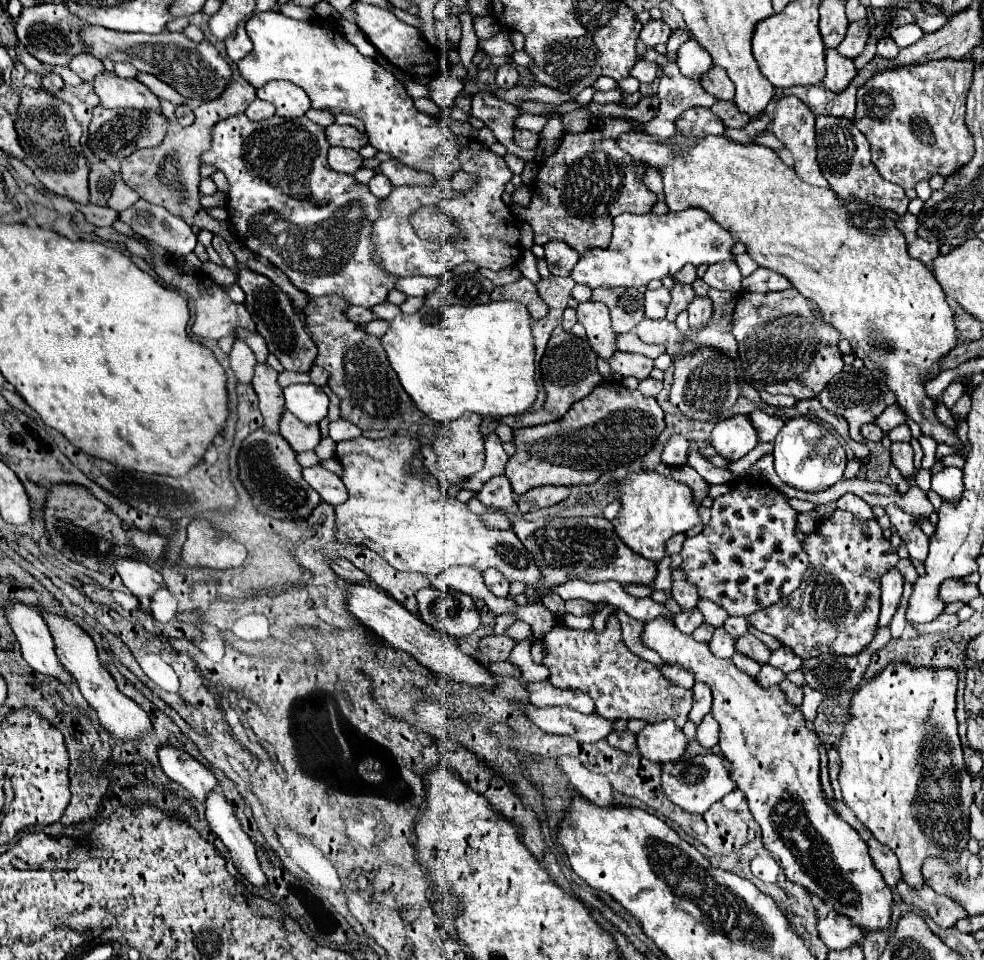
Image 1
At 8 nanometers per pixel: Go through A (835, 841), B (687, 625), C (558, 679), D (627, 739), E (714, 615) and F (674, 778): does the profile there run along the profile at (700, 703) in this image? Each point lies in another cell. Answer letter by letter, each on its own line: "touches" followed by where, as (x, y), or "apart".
A: touches (710, 690)
B: apart
C: touches (691, 704)
D: apart
E: apart
F: apart

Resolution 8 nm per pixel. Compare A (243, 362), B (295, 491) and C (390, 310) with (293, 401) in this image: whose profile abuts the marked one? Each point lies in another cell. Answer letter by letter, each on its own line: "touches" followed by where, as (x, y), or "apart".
A: apart
B: apart
C: apart

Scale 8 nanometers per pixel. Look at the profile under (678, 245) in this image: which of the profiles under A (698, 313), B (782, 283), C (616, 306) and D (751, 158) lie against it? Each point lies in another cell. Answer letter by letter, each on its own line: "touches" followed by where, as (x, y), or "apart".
A: apart
B: apart
C: touches (616, 287)
D: touches (710, 218)

